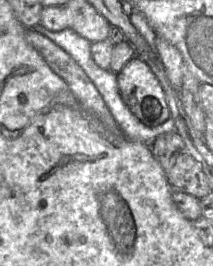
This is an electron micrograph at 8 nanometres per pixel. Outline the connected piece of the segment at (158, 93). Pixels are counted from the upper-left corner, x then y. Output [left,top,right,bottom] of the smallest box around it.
[117,56,170,126]

